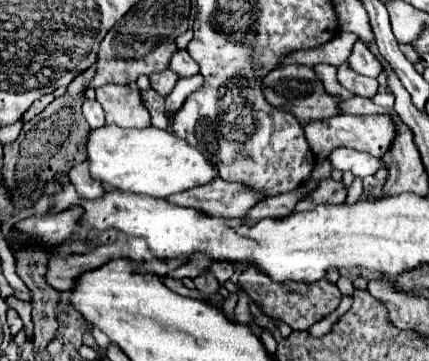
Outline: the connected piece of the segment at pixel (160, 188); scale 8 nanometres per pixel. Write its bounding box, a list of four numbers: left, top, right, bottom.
[87,125,217,197]

